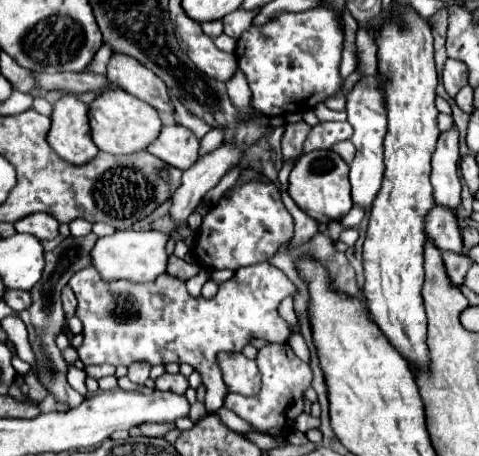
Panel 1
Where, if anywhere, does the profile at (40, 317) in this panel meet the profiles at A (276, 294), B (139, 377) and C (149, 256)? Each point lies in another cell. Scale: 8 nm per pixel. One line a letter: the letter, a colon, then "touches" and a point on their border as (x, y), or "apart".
A: touches (78, 271)
B: apart
C: touches (90, 251)

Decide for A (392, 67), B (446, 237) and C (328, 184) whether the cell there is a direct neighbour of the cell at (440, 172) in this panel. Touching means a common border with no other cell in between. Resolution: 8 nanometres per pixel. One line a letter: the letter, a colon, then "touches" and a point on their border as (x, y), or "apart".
A: touches (431, 170)
B: touches (446, 207)
C: apart

